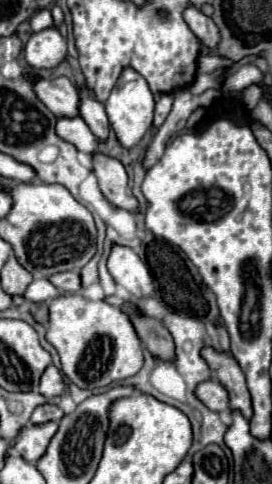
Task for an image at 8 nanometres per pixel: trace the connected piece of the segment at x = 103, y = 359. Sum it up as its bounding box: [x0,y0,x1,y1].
[47,292,143,388]

